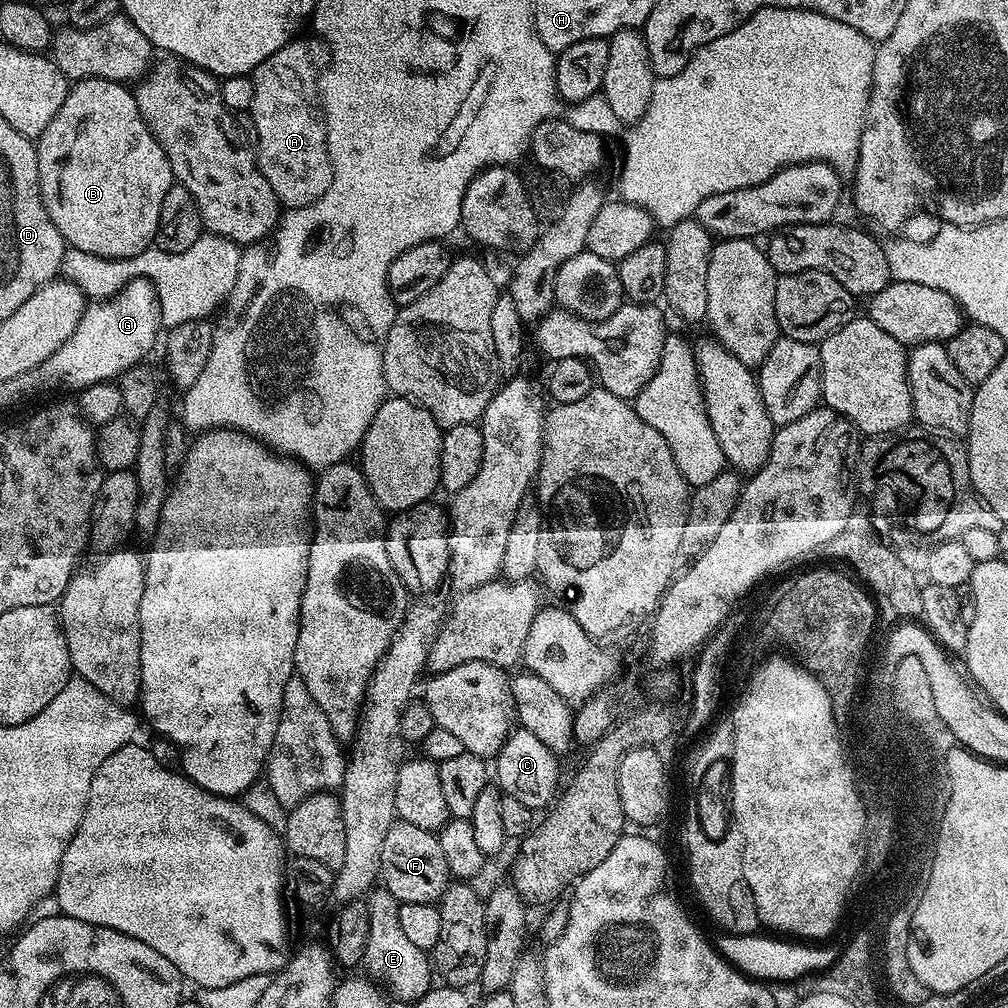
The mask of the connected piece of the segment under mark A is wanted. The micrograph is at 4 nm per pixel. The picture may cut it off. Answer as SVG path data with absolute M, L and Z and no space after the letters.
M297 38L290 41L286 46L282 46L282 50L270 54L266 62L259 64L250 73L254 86L254 102L250 109L250 117L252 116L252 128L256 131L256 140L254 136L256 165L260 167L266 182L270 182L270 190L274 190L274 194L280 199L285 209L313 204L328 189L328 184L332 180L324 121L314 103L314 82L319 81L320 73L330 57L328 46L323 40L311 39Z

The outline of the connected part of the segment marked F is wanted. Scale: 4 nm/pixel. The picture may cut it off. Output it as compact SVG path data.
M397 819L386 833L386 842L382 842L380 880L383 891L394 894L401 904L436 904L443 900L444 893L450 887L450 873L446 858L442 855L439 835L422 830L422 826L410 826L410 822Z

